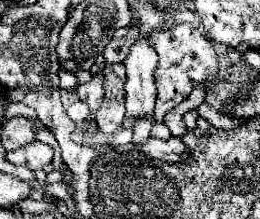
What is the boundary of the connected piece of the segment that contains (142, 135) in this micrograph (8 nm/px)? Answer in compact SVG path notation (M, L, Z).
M138 120L136 124L133 125L133 138L132 143L139 146L142 142L146 142L150 137L149 132L152 128L152 124L148 120Z

